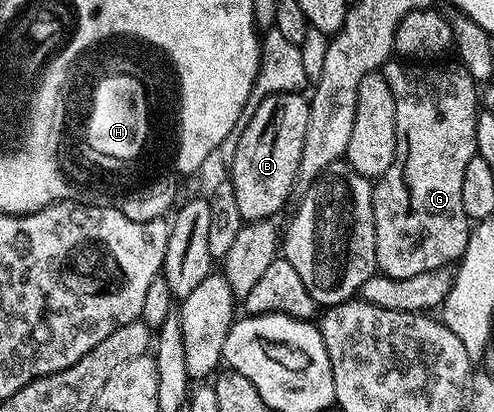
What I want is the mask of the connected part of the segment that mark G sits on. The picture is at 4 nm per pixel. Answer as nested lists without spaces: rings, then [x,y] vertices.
[[[389,61],[382,68],[396,102],[396,156],[390,169],[375,180],[372,208],[376,226],[376,266],[395,279],[418,277],[420,273],[447,268],[464,256],[468,244],[470,220],[466,209],[462,209],[462,177],[466,165],[476,156],[478,84],[459,66],[436,66],[440,65]]]

